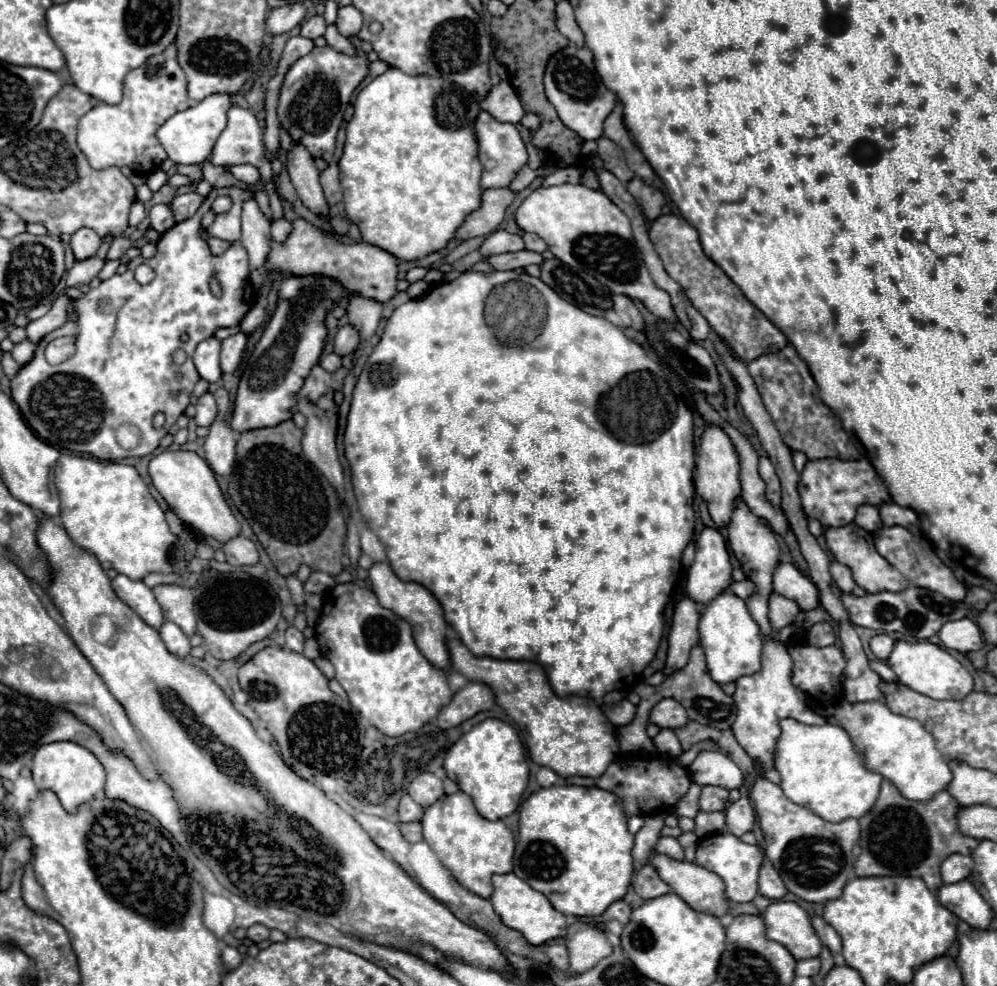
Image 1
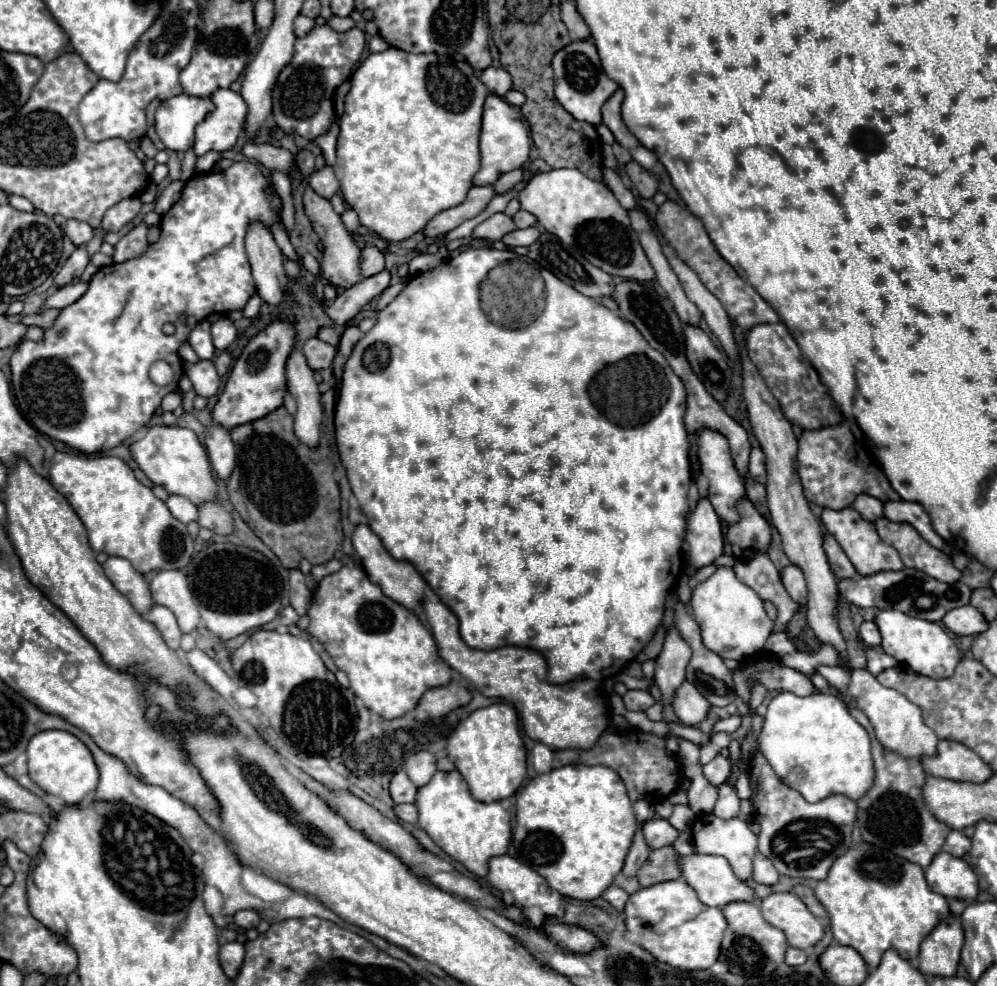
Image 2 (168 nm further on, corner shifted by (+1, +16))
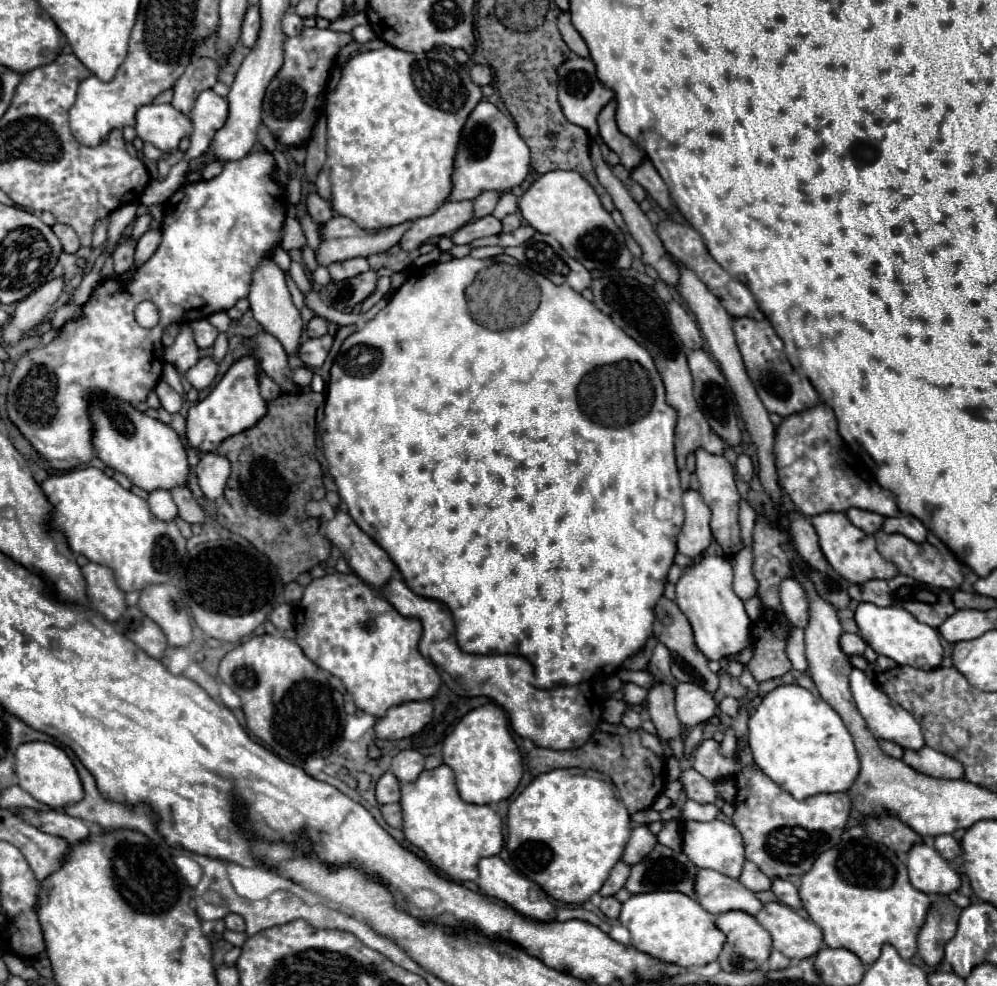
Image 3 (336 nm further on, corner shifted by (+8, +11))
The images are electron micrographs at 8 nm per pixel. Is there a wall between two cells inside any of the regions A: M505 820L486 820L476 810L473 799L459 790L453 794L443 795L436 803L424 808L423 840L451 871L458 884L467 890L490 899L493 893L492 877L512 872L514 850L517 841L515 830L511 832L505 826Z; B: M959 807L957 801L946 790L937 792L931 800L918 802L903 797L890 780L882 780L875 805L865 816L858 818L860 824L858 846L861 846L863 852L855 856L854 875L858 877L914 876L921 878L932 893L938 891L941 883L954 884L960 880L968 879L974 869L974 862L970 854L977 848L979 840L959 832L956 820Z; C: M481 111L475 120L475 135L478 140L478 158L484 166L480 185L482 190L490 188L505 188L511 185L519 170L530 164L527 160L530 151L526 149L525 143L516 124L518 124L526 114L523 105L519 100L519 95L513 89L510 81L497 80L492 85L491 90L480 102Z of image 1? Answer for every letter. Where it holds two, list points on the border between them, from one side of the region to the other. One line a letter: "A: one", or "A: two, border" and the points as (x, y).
A: one
B: two, border (969, 855), (957, 852), (951, 853), (940, 864), (939, 873), (943, 882)
C: two, border (481, 110), (488, 111), (499, 121), (514, 125)

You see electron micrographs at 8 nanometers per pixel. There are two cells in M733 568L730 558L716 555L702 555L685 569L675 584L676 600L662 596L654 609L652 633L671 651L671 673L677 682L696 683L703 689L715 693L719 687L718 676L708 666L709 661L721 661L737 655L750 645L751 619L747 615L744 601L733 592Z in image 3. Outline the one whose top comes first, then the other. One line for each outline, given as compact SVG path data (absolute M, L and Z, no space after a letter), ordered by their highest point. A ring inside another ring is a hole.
M702 555L700 559L693 561L685 569L685 572L675 584L677 605L691 624L698 649L710 661L721 661L723 658L737 655L750 645L750 626L752 621L745 611L744 601L741 601L733 592L733 574L730 558Z
M664 596L657 600L652 633L658 642L660 641L671 651L671 673L677 682L696 683L713 694L716 692L719 687L719 678L709 668L710 660L706 659L698 649L691 624L687 616L679 609L676 600L670 600Z

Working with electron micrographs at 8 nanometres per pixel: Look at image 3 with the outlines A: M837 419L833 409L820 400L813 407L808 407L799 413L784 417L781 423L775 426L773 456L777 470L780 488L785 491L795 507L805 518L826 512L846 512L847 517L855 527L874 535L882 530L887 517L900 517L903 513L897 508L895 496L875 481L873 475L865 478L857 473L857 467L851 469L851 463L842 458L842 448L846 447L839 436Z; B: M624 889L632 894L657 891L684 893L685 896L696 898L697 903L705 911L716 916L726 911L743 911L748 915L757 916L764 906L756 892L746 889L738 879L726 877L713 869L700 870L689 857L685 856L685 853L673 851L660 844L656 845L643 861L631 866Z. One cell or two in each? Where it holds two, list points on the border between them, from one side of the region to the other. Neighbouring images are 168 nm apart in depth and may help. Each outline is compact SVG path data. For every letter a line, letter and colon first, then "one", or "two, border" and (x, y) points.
A: two, border (845, 511), (855, 507), (878, 512), (885, 518)
B: two, border (700, 870), (695, 878), (696, 897)

